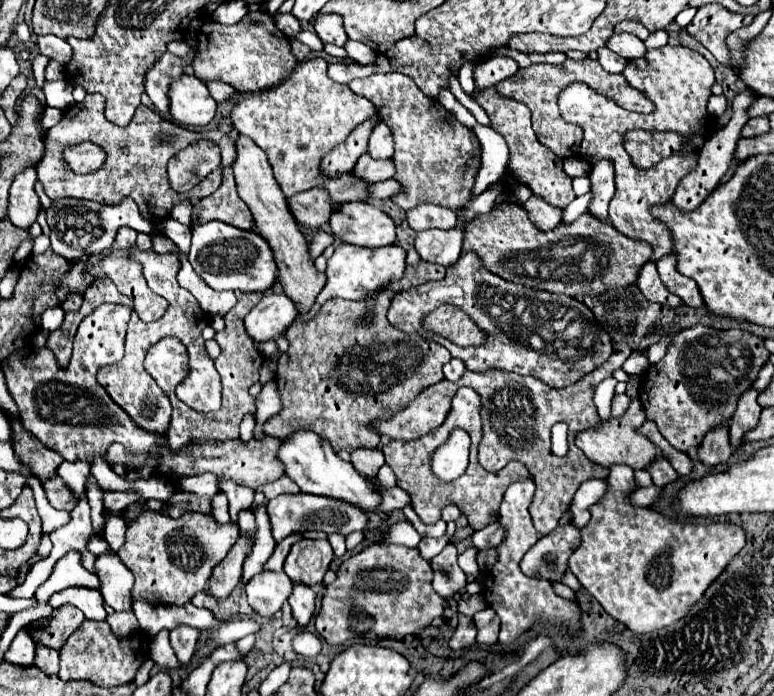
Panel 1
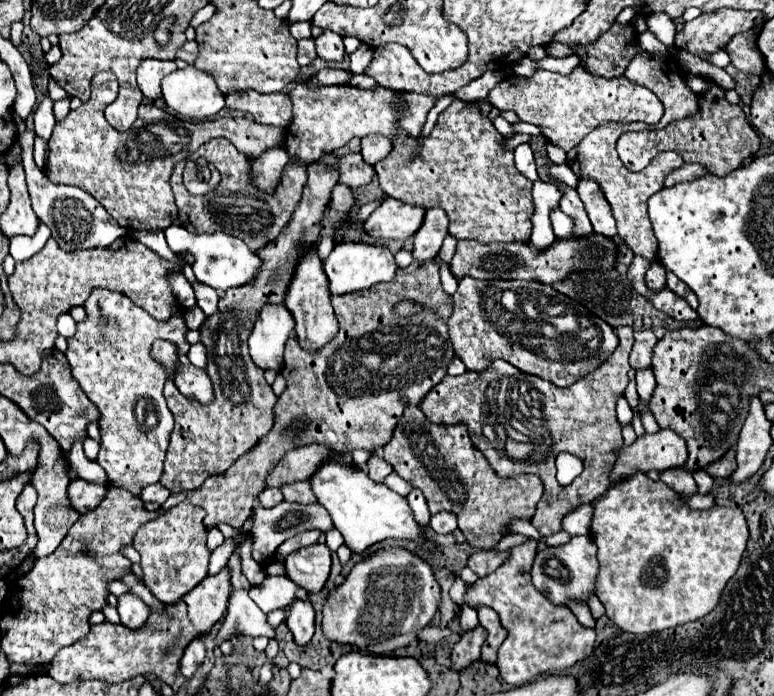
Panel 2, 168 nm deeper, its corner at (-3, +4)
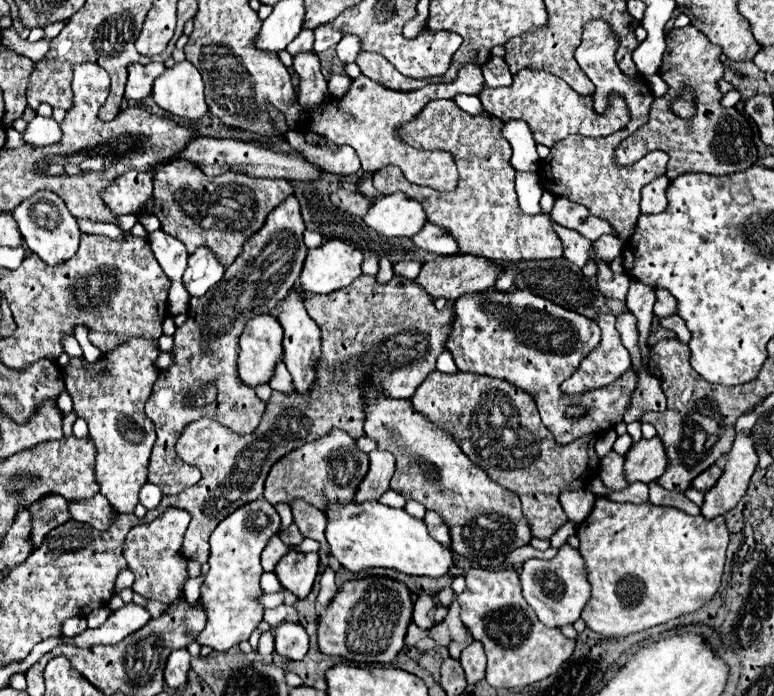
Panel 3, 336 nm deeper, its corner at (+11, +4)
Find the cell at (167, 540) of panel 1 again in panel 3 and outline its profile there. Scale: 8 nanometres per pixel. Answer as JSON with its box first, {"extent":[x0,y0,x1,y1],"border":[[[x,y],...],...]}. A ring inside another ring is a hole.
{"extent":[123,508,189,604],"border":[[[169,508],[151,524],[139,524],[129,530],[123,546],[123,556],[129,562],[129,570],[135,574],[133,592],[141,594],[147,600],[159,600],[165,604],[173,604],[181,596],[183,582],[187,580],[187,560],[179,554],[179,548],[189,520],[189,512]]]}

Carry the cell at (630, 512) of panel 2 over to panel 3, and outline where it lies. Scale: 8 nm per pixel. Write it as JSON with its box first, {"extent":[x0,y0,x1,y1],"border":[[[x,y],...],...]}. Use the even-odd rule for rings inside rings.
{"extent":[577,498,729,638],"border":[[[597,498],[593,512],[577,528],[577,538],[581,542],[579,552],[585,560],[591,584],[591,600],[587,602],[581,618],[593,632],[607,638],[629,636],[639,630],[659,626],[707,604],[721,586],[725,550],[729,544],[729,532],[721,516],[705,520],[701,514],[689,516],[677,508],[653,506],[651,502],[619,504],[605,498]]]}

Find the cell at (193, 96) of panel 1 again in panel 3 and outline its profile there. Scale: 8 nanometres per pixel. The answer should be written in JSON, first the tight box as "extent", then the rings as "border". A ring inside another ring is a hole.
{"extent":[151,60,209,120],"border":[[[187,60],[157,76],[151,96],[157,106],[187,120],[199,120],[209,110],[205,104],[201,74]]]}

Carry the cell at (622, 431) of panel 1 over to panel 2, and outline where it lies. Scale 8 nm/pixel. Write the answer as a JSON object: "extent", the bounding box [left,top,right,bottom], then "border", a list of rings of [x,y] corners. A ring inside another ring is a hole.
{"extent":[611,430,687,482],"border":[[[659,430],[655,434],[639,436],[631,446],[621,446],[617,452],[617,462],[611,472],[611,482],[631,476],[635,470],[667,470],[683,466],[687,460],[685,440],[673,430]]]}

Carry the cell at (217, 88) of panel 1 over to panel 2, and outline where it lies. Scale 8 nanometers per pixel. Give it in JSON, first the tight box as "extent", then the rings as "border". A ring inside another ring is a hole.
{"extent":[225,90,291,128],"border":[[[255,90],[231,92],[225,94],[225,106],[251,112],[253,118],[261,124],[285,128],[287,122],[291,120],[291,100],[287,92],[273,92],[273,94],[259,94]]]}

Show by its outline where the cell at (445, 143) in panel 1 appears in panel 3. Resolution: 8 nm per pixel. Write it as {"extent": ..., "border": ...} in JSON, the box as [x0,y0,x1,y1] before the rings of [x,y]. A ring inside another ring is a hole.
{"extent":[373,100,563,262],"border":[[[432,100],[414,120],[403,124],[398,133],[403,141],[417,150],[451,152],[461,174],[457,190],[441,194],[425,186],[415,186],[407,182],[401,172],[390,172],[390,165],[373,174],[373,186],[381,194],[403,192],[421,202],[429,222],[445,228],[457,238],[461,254],[483,256],[493,262],[561,258],[563,244],[555,234],[549,216],[527,216],[519,208],[515,194],[515,170],[509,164],[511,148],[501,132],[503,126],[505,122],[489,116],[485,110],[471,116],[453,100]]]}

